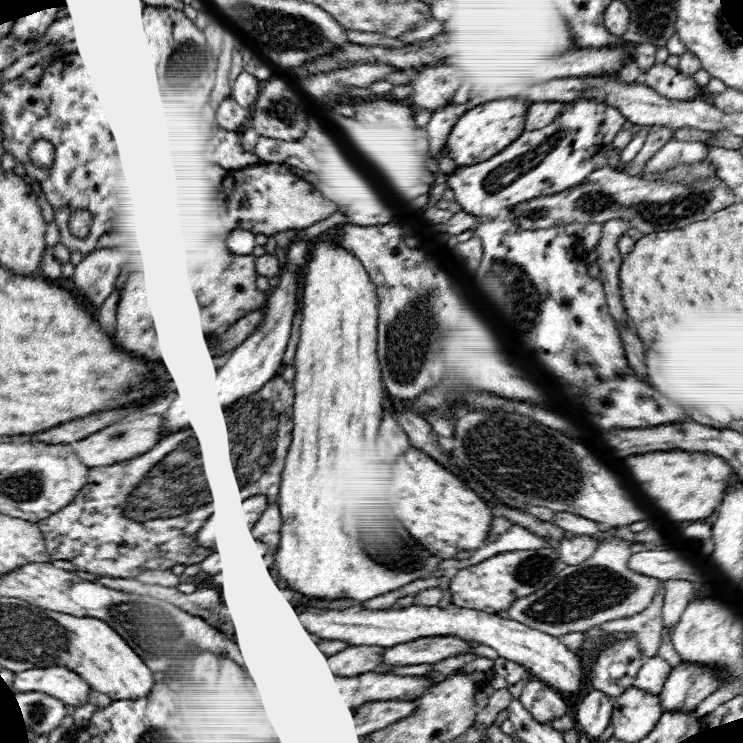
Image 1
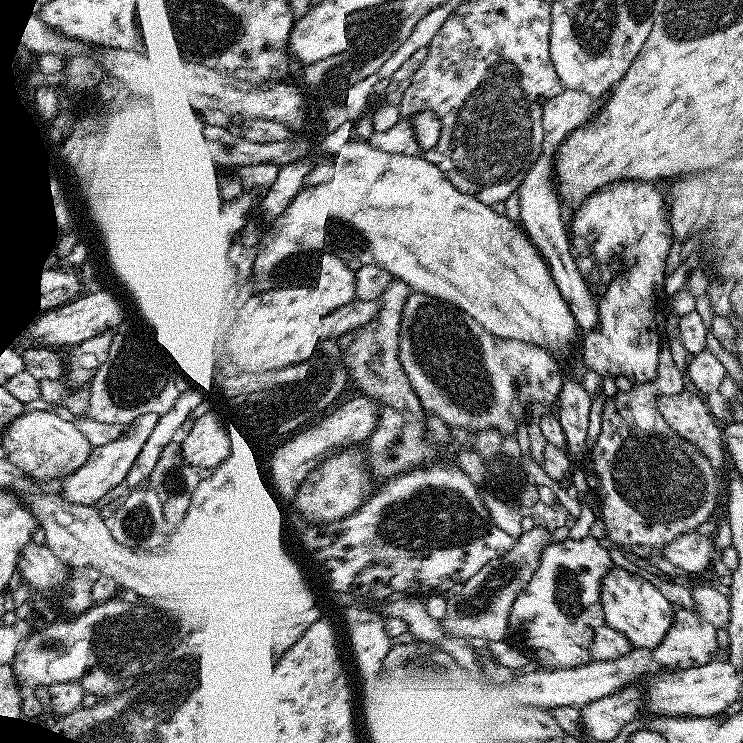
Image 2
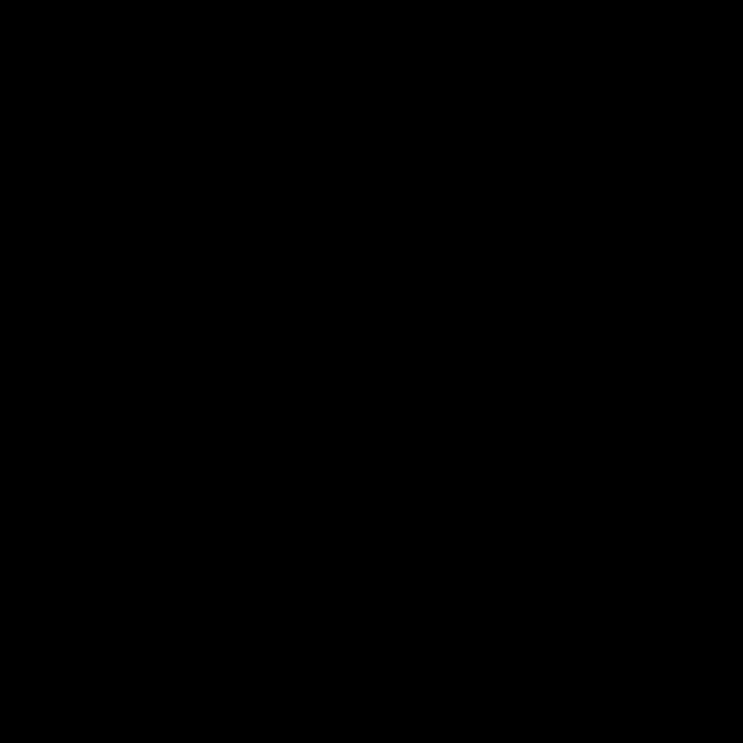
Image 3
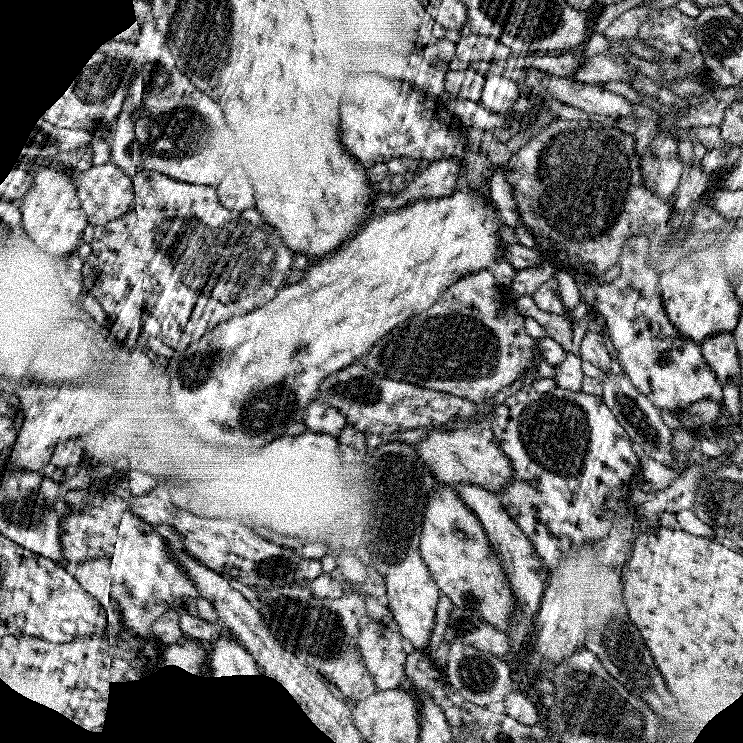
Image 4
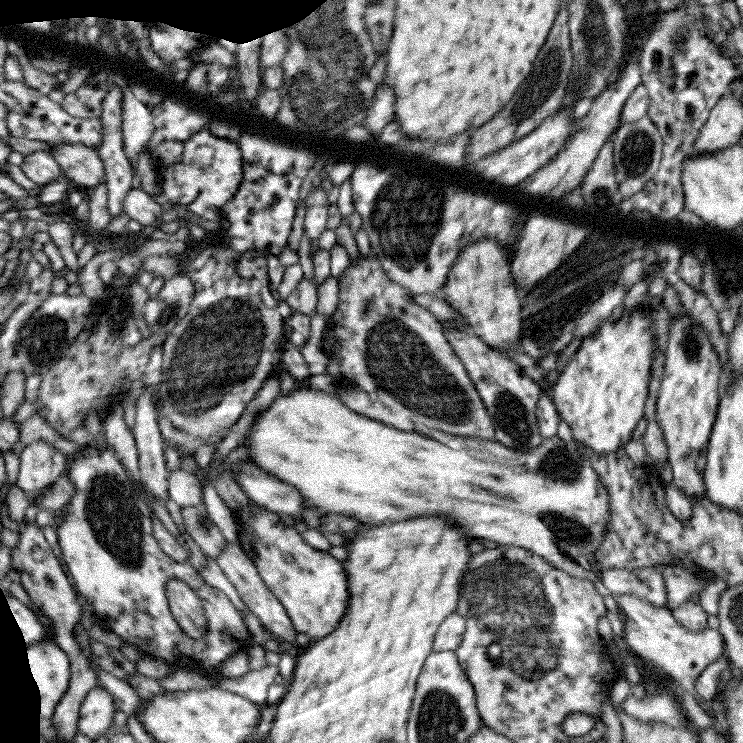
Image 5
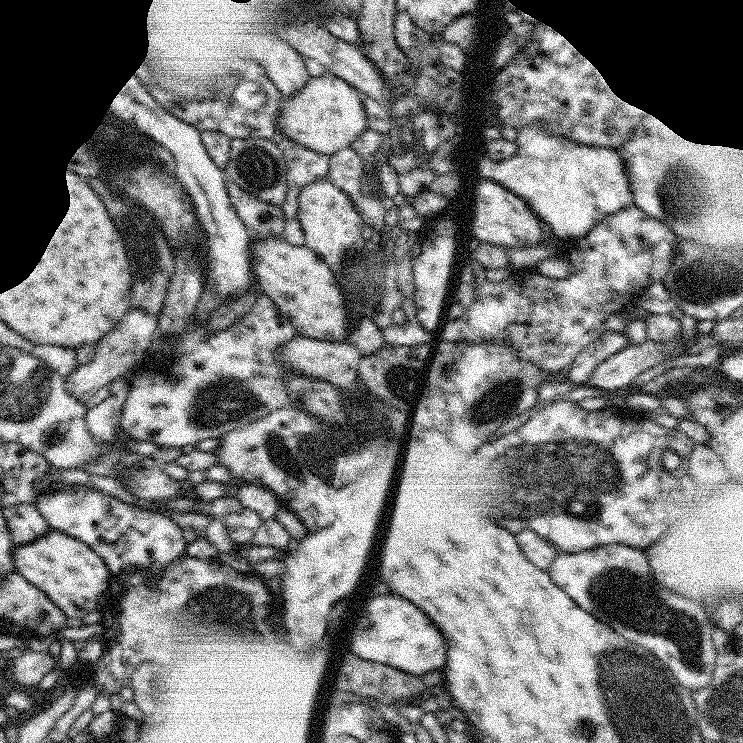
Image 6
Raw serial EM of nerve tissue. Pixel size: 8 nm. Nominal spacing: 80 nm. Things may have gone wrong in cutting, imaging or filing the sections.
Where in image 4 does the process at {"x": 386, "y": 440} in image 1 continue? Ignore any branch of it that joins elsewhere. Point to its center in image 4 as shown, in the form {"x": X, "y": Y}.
{"x": 322, "y": 418}

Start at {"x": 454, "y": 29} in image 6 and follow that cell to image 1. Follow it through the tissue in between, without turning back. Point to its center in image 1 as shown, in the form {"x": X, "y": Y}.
{"x": 633, "y": 714}

